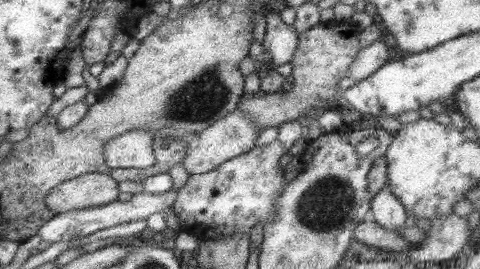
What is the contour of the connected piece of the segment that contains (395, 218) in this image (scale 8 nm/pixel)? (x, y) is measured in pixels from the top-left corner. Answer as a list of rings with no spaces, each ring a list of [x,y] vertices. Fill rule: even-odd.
[[[384,187],[373,196],[371,212],[373,222],[376,222],[376,225],[383,230],[397,233],[396,229],[405,226],[405,209],[387,187]]]

